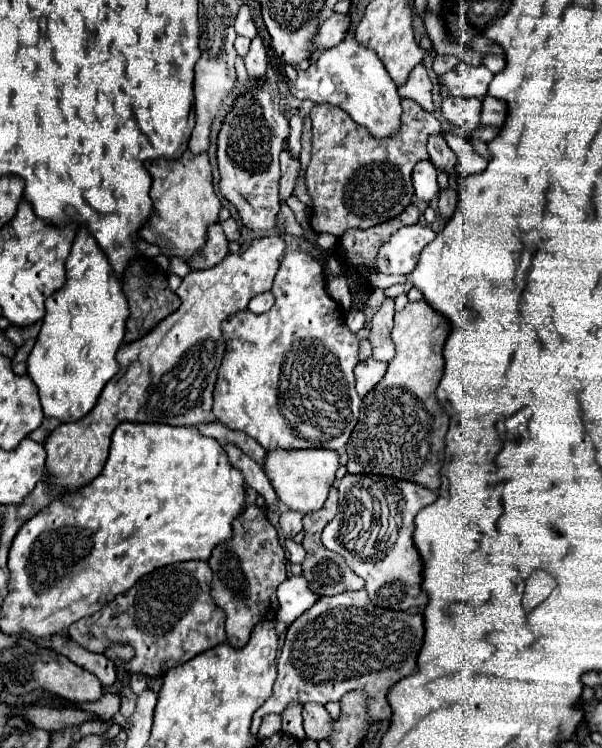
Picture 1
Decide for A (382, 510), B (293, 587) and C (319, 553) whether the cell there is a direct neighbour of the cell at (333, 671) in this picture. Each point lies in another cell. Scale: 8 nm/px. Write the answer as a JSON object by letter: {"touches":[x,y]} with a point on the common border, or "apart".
{"A":{"touches":[379,606]},"B":{"touches":[303,612]},"C":{"touches":[340,593]}}

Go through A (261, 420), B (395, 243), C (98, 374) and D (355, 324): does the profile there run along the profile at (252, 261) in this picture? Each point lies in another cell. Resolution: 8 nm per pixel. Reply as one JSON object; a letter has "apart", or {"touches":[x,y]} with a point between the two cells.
{"A":{"touches":[222,361]},"B":"apart","C":{"touches":[100,391]},"D":"apart"}

